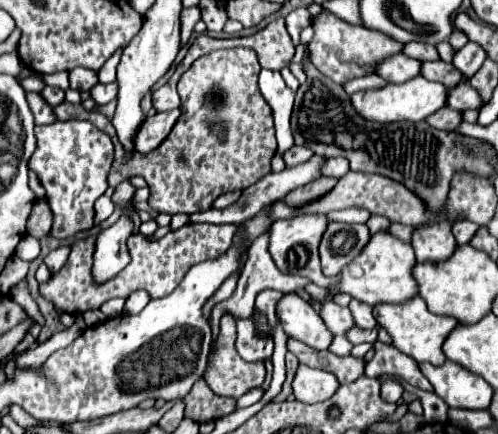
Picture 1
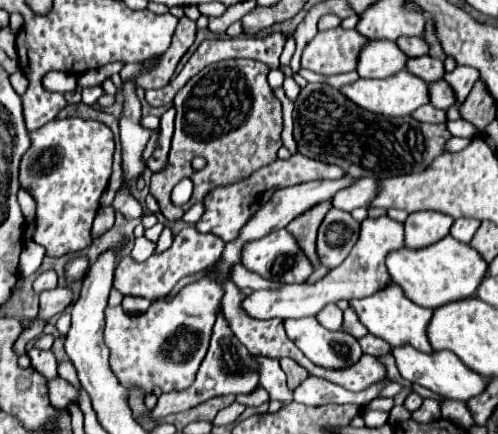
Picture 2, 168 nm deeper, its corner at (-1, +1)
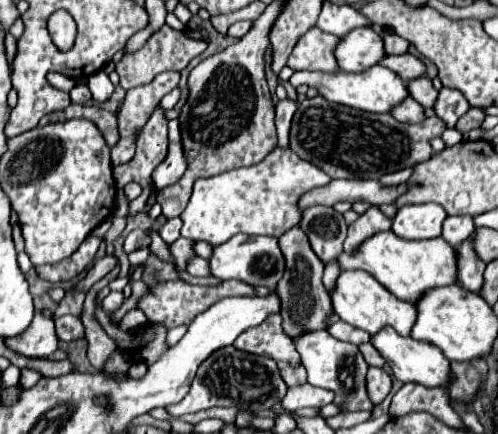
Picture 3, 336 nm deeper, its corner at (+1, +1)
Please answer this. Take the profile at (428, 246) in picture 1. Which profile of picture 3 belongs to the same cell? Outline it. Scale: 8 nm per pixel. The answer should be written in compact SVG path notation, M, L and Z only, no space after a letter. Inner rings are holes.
M411 204L399 208L393 218L393 232L403 240L429 240L441 236L447 212L439 204Z

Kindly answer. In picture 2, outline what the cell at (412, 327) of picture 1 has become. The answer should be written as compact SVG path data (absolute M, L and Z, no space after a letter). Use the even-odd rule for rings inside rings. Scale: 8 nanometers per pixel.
M395 282L377 290L377 294L373 294L373 296L349 300L349 306L355 310L359 322L369 330L369 334L383 338L391 346L401 346L401 344L409 342L413 348L417 348L421 352L433 352L429 338L427 338L427 324L429 324L433 312L429 308L417 306L409 298L405 298L401 286L397 286Z

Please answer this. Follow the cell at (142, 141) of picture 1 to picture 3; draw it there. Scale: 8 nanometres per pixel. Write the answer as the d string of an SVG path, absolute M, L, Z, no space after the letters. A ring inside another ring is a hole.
M169 120L169 152L165 160L155 168L153 172L153 184L157 188L165 188L179 180L187 168L183 150L181 150L181 134L179 134L179 122Z

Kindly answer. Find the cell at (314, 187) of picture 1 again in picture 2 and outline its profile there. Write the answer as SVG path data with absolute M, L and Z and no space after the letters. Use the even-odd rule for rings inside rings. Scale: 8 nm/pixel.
M331 202L317 204L309 212L297 216L291 224L287 224L287 232L297 240L297 244L301 244L301 250L305 252L305 256L309 256L313 260L315 268L319 266L319 256L315 252L315 236L317 236L317 228L329 208L331 208Z

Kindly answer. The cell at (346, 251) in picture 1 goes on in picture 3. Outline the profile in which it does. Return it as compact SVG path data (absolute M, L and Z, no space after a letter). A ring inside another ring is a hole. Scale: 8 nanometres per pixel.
M307 208L307 212L303 212L301 216L301 228L307 232L311 248L323 264L335 260L343 252L343 242L347 238L347 222L343 214L335 212L335 208Z

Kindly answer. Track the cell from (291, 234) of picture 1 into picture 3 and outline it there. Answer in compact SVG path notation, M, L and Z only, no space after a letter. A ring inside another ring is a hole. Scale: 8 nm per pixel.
M239 234L227 240L221 246L215 246L213 256L209 260L211 274L219 280L241 280L251 286L267 286L269 290L277 288L277 282L283 278L285 270L285 258L281 254L279 242L275 236L247 236Z

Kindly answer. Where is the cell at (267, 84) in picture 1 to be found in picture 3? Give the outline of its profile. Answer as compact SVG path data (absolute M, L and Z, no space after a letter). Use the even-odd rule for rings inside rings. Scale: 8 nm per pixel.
M375 66L369 68L367 72L361 74L347 74L347 72L293 72L293 76L289 78L291 86L299 86L299 84L307 84L307 86L317 86L319 94L323 94L323 98L337 102L337 104L345 104L351 108L359 108L359 110L367 110L367 112L391 112L395 106L399 106L405 98L409 98L409 90L407 90L407 82L403 82L403 78L383 66Z

